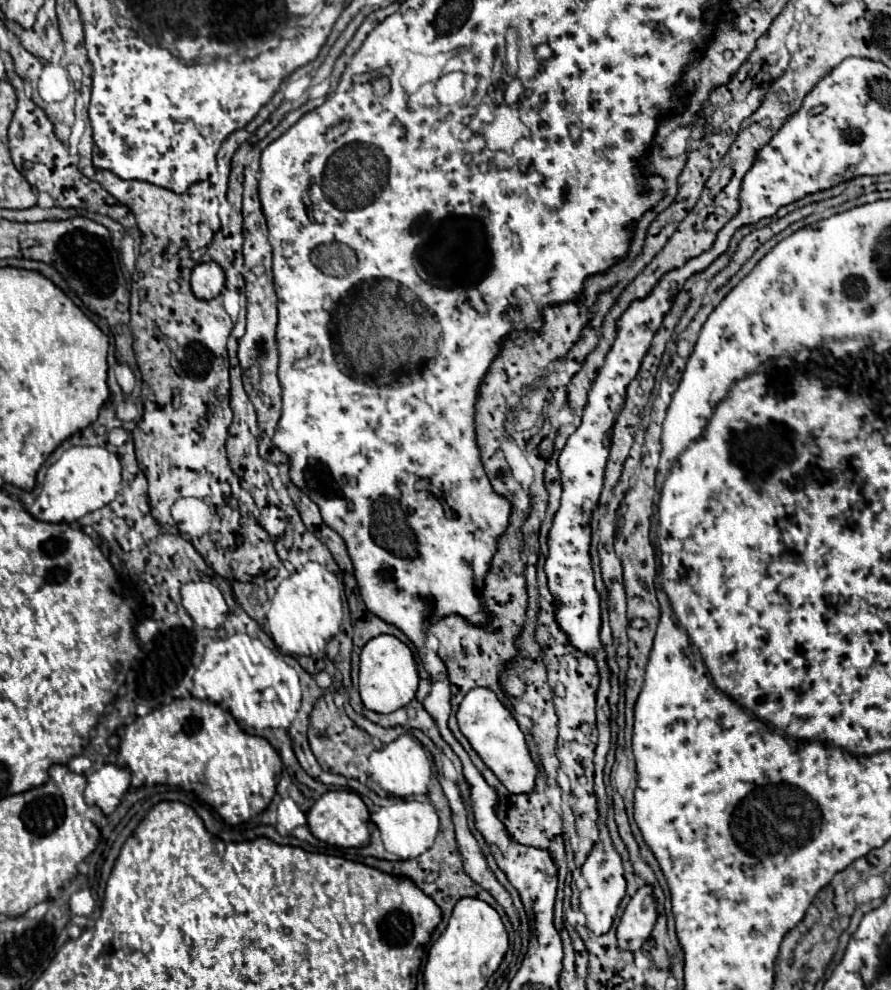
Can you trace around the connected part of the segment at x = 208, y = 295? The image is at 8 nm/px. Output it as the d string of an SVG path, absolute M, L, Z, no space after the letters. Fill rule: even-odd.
M197 263L191 273L191 291L197 299L209 301L225 287L223 269L217 263Z

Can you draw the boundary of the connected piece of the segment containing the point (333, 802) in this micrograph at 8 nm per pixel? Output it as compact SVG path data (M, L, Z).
M327 791L323 793L315 805L307 811L307 827L309 831L329 845L337 847L365 847L369 845L369 833L371 833L371 819L365 803L355 791Z

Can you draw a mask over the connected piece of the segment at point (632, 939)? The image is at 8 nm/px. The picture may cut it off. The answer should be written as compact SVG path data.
M643 885L629 901L617 925L617 945L621 951L637 951L649 939L657 921L657 903L649 885Z

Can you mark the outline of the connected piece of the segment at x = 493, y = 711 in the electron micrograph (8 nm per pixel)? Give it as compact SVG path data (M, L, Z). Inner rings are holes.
M485 687L471 689L459 705L457 721L459 721L461 733L469 739L471 747L479 753L479 757L495 773L495 777L507 787L507 791L531 793L535 789L537 765L533 763L533 759L527 751L525 737L523 737L517 721L503 707L503 703L497 699L497 695L493 691L487 691Z

